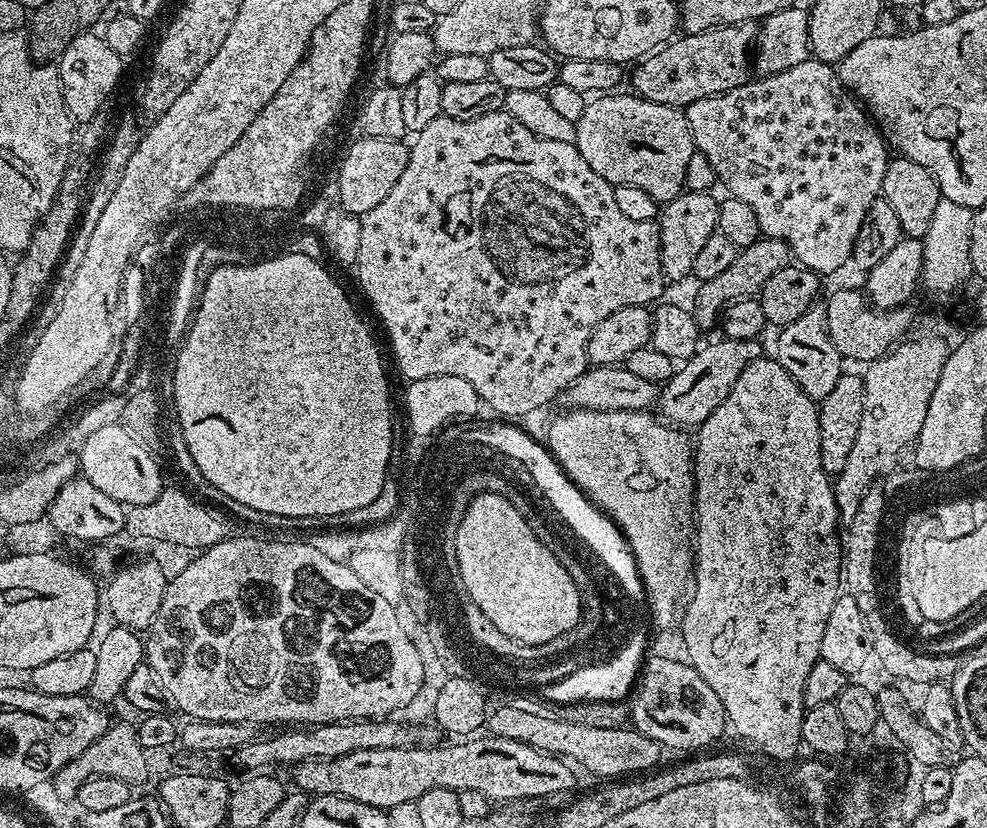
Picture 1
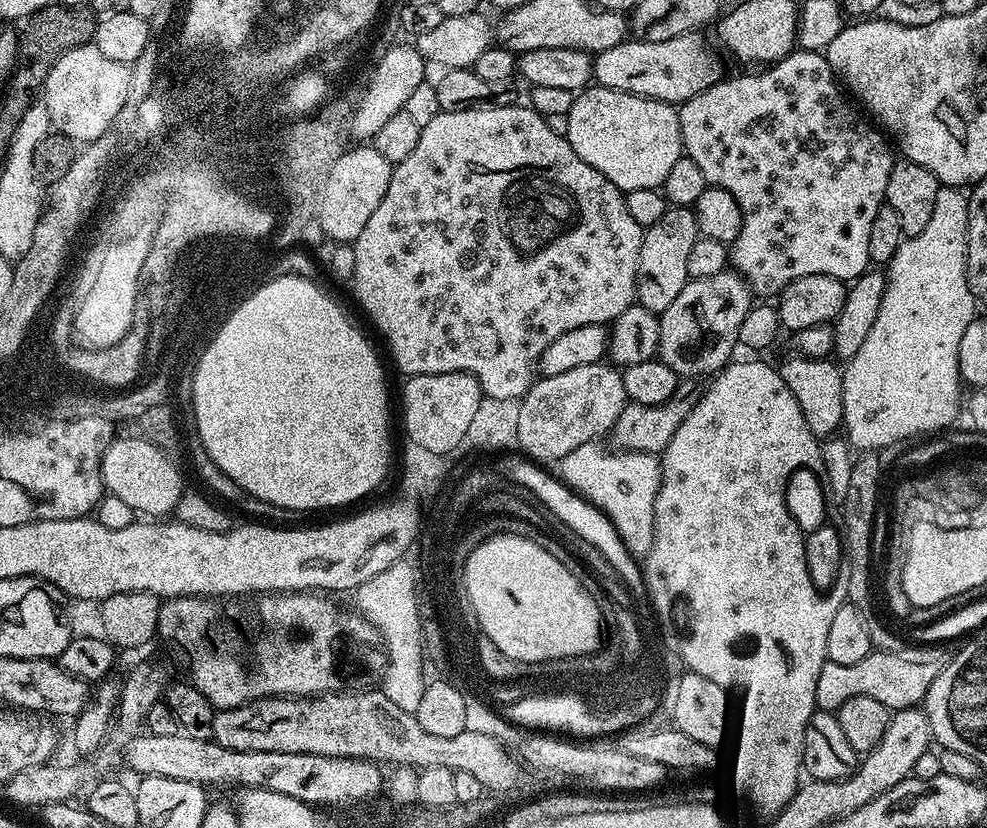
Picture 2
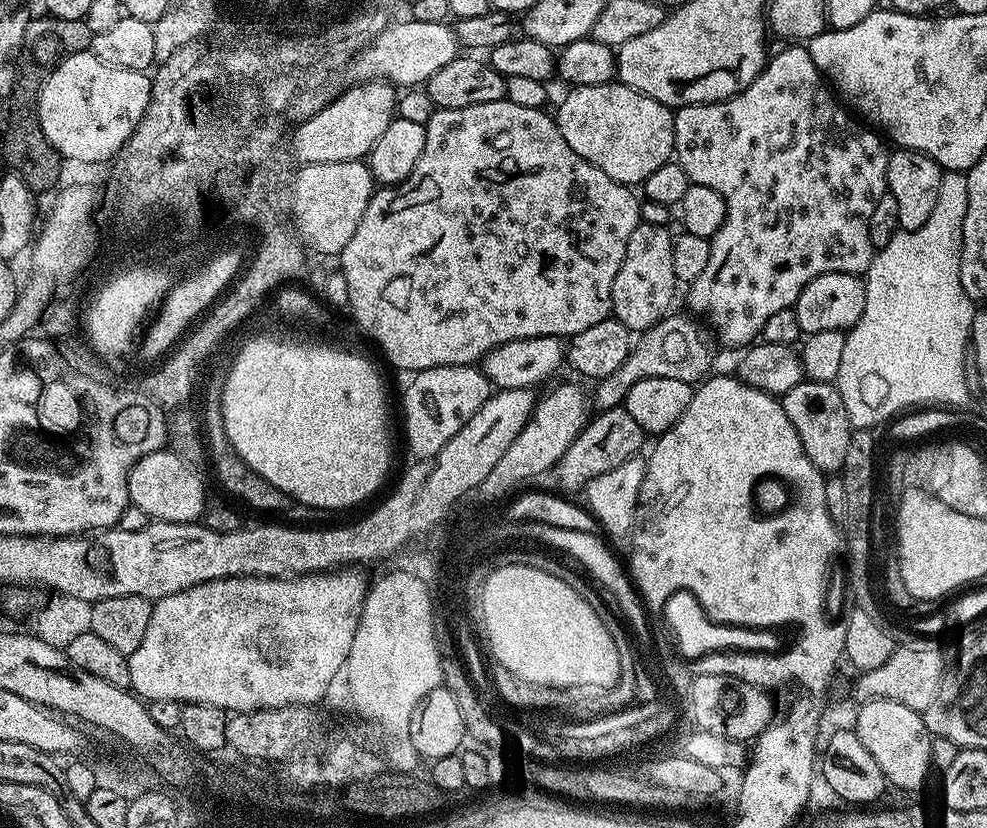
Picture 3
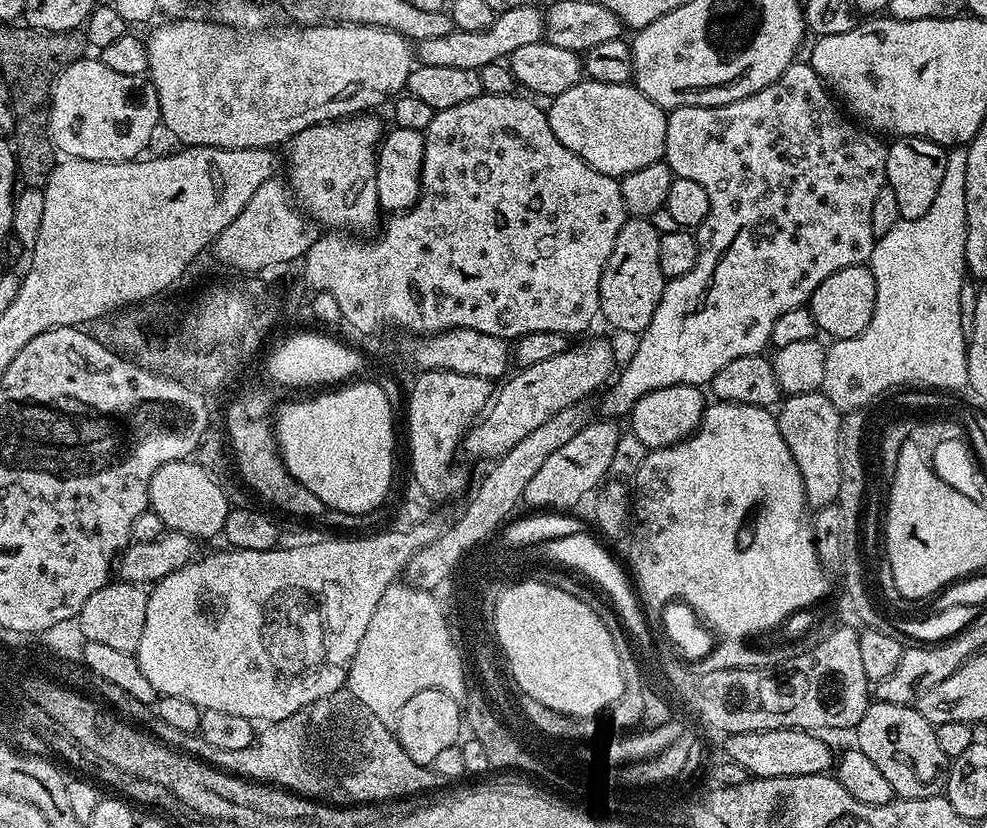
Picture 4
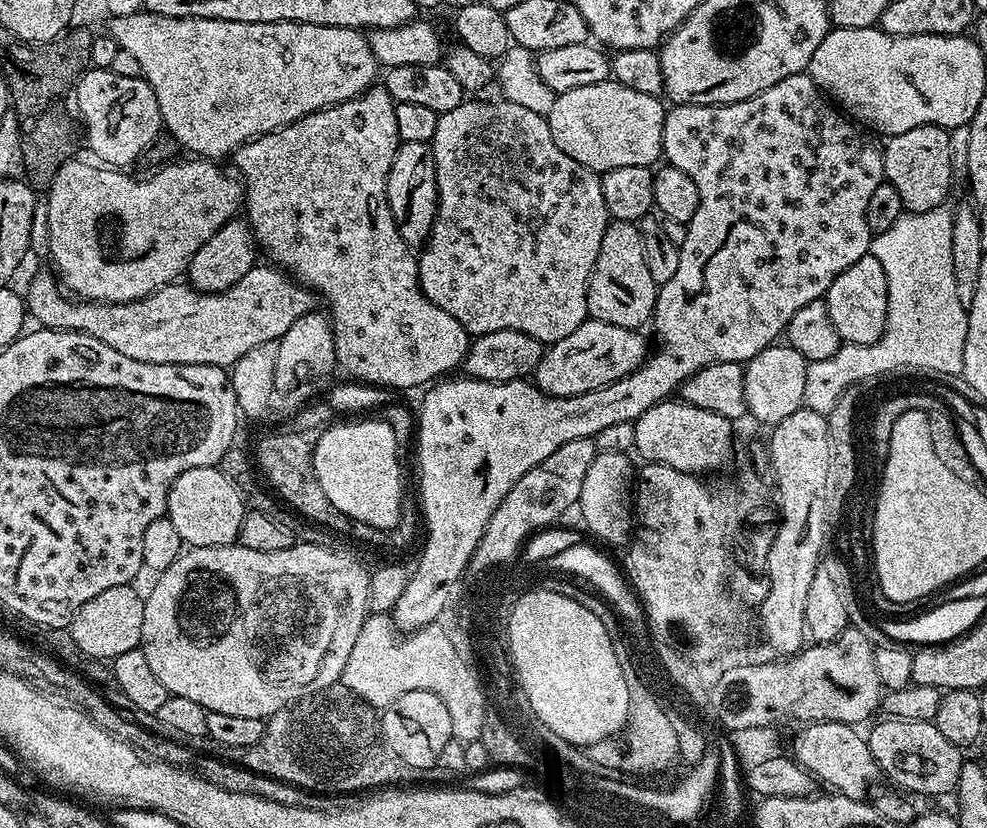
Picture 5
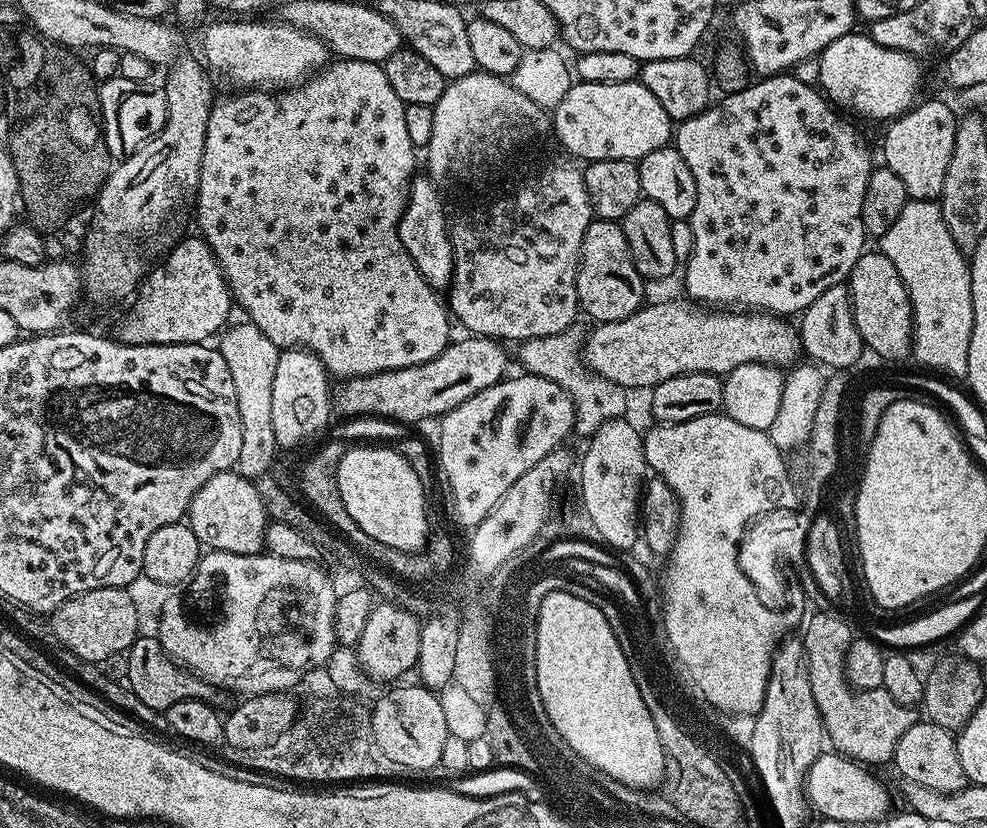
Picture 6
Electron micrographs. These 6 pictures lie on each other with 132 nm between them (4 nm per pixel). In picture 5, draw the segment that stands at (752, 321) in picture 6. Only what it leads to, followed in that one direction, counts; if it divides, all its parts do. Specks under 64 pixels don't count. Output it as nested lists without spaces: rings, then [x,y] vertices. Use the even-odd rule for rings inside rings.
[[[589,318],[574,334],[545,351],[536,367],[534,383],[548,396],[577,396],[605,388],[629,376],[648,359],[650,344],[644,341],[644,334],[635,328],[610,326],[610,322]]]

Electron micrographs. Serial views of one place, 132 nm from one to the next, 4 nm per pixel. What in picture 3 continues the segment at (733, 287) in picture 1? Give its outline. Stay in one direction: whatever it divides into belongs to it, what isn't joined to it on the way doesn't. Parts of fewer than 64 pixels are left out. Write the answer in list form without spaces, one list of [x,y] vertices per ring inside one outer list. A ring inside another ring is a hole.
[[[669,314],[645,332],[639,333],[626,362],[622,362],[622,366],[618,366],[614,374],[610,374],[595,385],[596,393],[591,393],[591,403],[602,412],[621,407],[624,395],[630,390],[630,386],[634,386],[634,382],[640,382],[642,378],[651,376],[678,378],[678,382],[686,382],[690,385],[703,381],[710,372],[708,367],[712,364],[712,348],[708,345],[703,330],[691,320],[693,319],[691,315],[688,316]]]

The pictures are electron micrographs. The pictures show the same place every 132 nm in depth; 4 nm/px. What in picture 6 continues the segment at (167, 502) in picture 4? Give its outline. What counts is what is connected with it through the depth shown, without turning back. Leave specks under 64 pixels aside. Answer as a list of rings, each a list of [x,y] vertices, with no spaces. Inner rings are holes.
[[[229,470],[214,474],[214,478],[206,481],[202,490],[194,494],[186,523],[205,549],[254,556],[265,551],[264,531],[268,529],[270,517],[255,483],[239,472]]]

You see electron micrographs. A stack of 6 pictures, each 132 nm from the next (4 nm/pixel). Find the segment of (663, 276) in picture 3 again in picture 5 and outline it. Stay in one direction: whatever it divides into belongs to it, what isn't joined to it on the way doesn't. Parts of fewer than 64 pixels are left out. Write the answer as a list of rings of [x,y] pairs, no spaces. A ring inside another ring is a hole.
[[[612,220],[602,234],[602,246],[588,279],[588,315],[593,320],[610,322],[610,326],[643,329],[656,310],[658,286],[646,267],[646,250],[642,250],[639,223]]]

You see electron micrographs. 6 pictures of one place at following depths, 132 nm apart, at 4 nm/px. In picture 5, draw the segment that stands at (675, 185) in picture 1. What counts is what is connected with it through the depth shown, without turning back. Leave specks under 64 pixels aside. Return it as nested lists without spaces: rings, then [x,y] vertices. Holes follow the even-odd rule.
[[[611,78],[598,82],[594,86],[578,86],[574,90],[566,90],[559,93],[551,107],[546,119],[550,126],[550,134],[554,134],[554,142],[558,142],[558,150],[562,150],[562,154],[570,154],[570,158],[574,158],[574,162],[582,162],[582,166],[586,166],[594,173],[603,174],[614,170],[618,166],[652,166],[661,159],[664,150],[664,139],[662,138],[662,130],[664,129],[665,105],[660,105],[661,101],[650,94],[642,94],[638,90],[630,90],[630,86],[622,86],[618,81]]]

